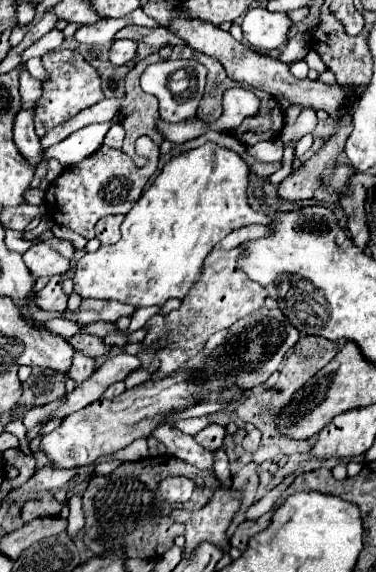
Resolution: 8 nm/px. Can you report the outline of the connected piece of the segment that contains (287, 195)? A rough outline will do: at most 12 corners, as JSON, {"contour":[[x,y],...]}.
{"contour":[[352,115],[336,121],[324,147],[278,187],[282,201],[310,199],[318,175],[332,167],[352,131]]}

